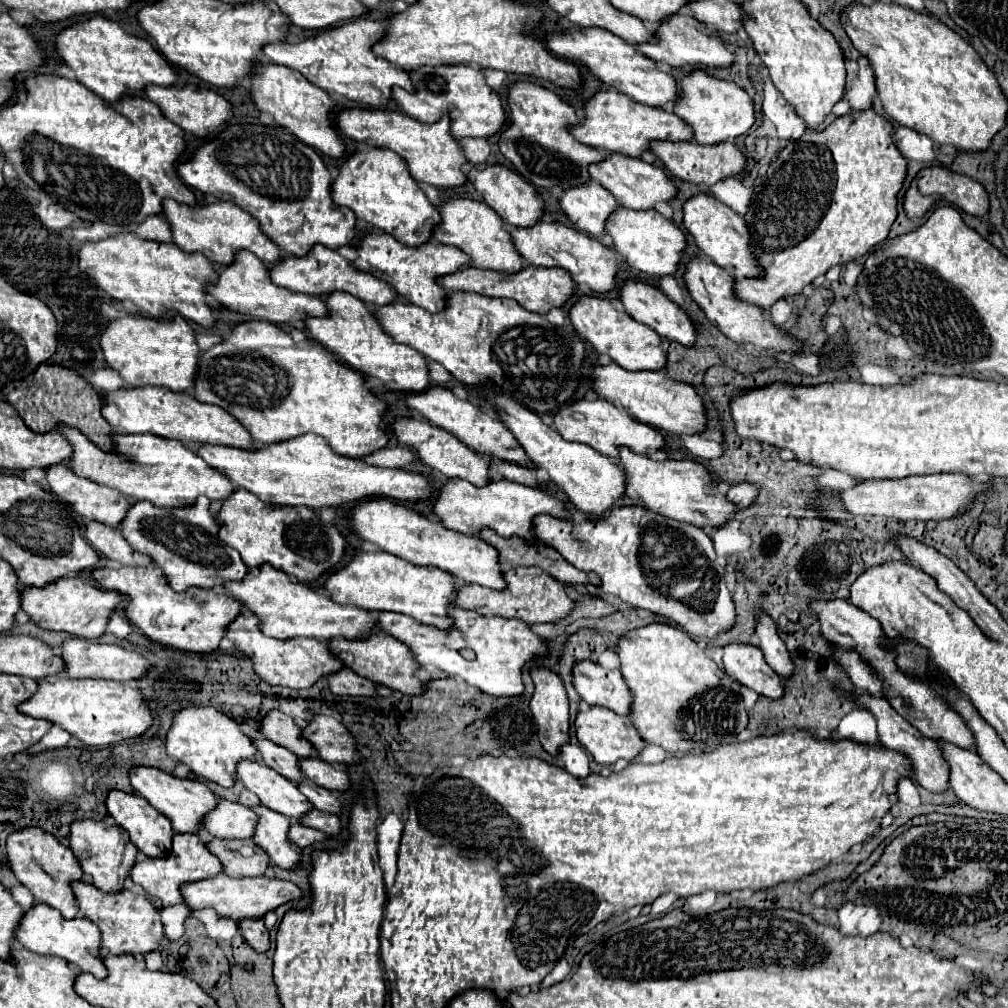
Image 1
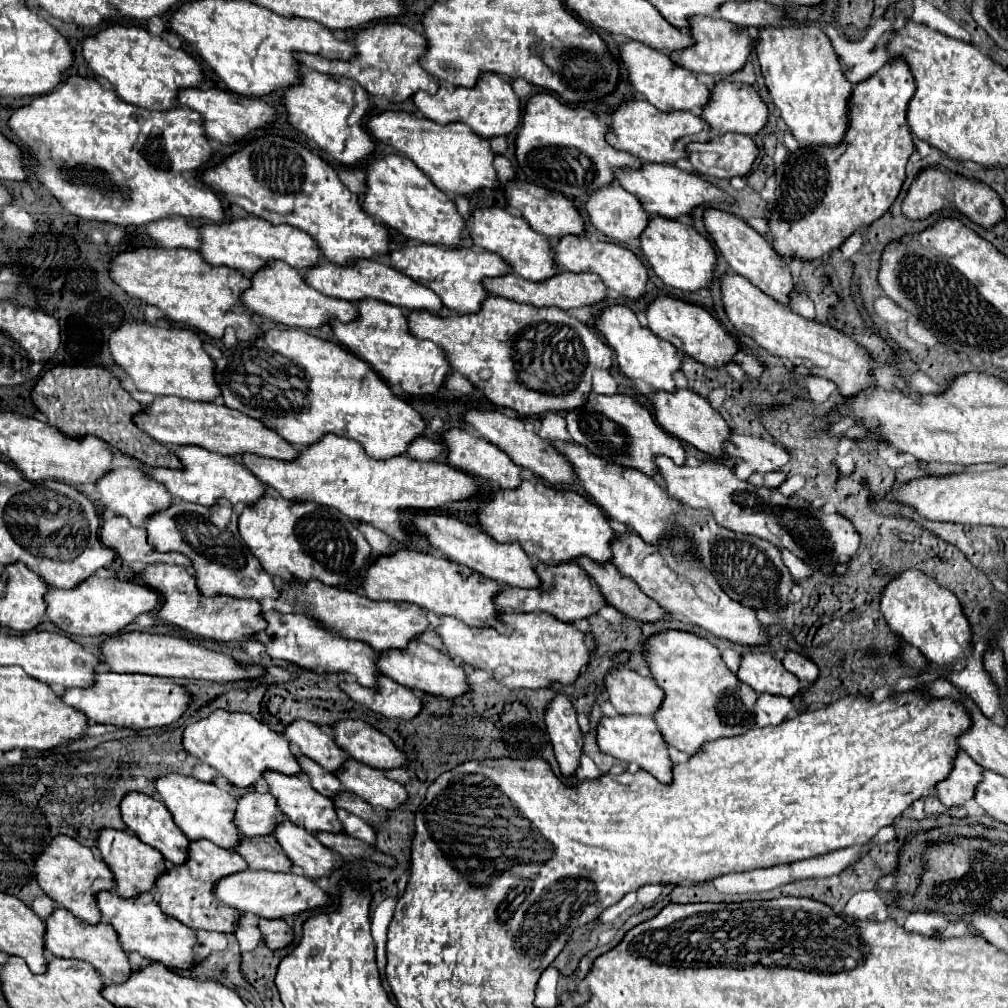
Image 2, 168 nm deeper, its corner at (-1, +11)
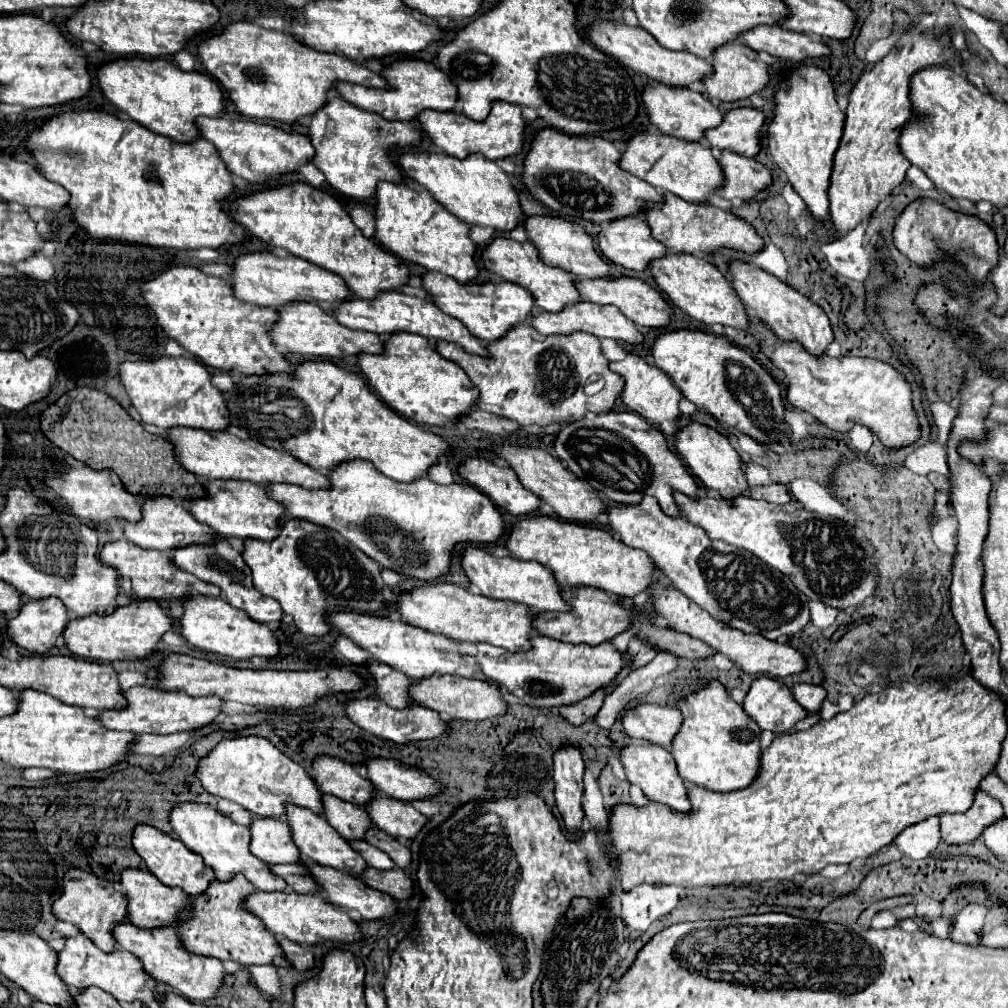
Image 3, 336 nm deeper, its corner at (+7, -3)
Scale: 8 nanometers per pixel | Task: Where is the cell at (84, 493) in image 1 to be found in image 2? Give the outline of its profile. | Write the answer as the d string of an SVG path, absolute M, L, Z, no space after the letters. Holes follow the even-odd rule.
M128 463L124 467L114 467L106 477L102 477L100 481L96 481L96 491L102 495L102 505L110 511L114 511L116 515L124 515L128 517L128 521L134 527L142 527L154 513L160 513L164 509L168 509L174 499L172 495L166 491L166 487L158 481L154 481L148 473L146 465L140 463Z

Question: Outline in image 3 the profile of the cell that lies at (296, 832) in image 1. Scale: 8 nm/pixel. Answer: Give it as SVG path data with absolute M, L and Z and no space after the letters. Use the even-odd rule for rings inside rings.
M366 867L360 875L360 881L364 881L368 887L388 893L394 899L406 899L412 895L412 879L402 869L388 869L378 871L374 867Z

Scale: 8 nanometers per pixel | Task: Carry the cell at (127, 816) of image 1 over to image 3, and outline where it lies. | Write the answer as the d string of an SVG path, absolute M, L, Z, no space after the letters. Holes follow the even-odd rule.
M136 825L134 833L132 833L132 845L136 849L136 853L144 859L146 867L166 885L170 887L180 887L182 891L186 891L188 895L200 895L204 891L204 887L208 887L208 883L214 879L212 869L206 867L202 863L202 859L192 853L188 847L184 847L184 843L180 843L178 839L166 835L164 831L150 827L150 825Z

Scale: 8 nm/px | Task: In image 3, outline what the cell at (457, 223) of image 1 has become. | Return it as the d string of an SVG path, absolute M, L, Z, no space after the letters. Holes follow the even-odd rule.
M494 237L482 251L482 263L488 271L496 273L498 277L512 281L512 283L524 287L526 291L530 291L534 297L534 303L544 311L560 311L560 307L580 301L580 295L574 287L574 277L560 267L542 263L536 247L530 241L520 243L512 237Z

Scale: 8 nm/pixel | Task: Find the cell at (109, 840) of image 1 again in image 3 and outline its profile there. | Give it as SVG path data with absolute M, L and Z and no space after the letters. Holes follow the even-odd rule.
M126 867L120 873L120 885L124 887L126 901L128 901L128 921L136 927L162 927L162 925L174 925L176 911L184 909L190 899L184 891L178 887L168 887L160 883L148 869L130 869Z

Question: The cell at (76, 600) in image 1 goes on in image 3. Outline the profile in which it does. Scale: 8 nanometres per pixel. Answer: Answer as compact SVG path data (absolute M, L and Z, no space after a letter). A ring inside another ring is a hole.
M132 599L128 605L116 607L108 615L92 613L82 619L70 619L62 637L72 655L92 659L92 661L116 661L116 659L144 659L152 651L160 637L172 627L172 619L162 611L162 607L152 599Z

